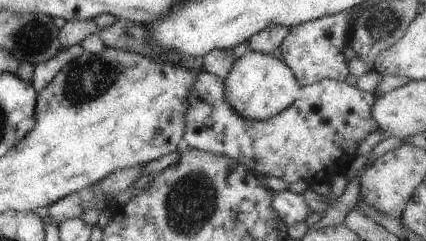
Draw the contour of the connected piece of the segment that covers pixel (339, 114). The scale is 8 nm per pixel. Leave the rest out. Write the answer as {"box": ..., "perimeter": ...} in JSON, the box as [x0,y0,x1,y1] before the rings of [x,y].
{"box":[182,70,378,184],"perimeter":[[[203,70],[199,71],[199,76],[195,76],[195,84],[191,86],[190,95],[187,96],[189,106],[185,112],[185,132],[182,144],[217,154],[217,156],[227,156],[257,176],[275,176],[287,184],[298,179],[308,180],[313,176],[315,176],[315,182],[329,182],[333,176],[346,172],[355,157],[359,142],[378,130],[371,116],[375,96],[335,79],[321,79],[300,86],[298,92],[295,100],[292,100],[291,104],[283,108],[281,112],[265,120],[247,120],[235,114],[235,110],[225,100],[223,79]]]}

